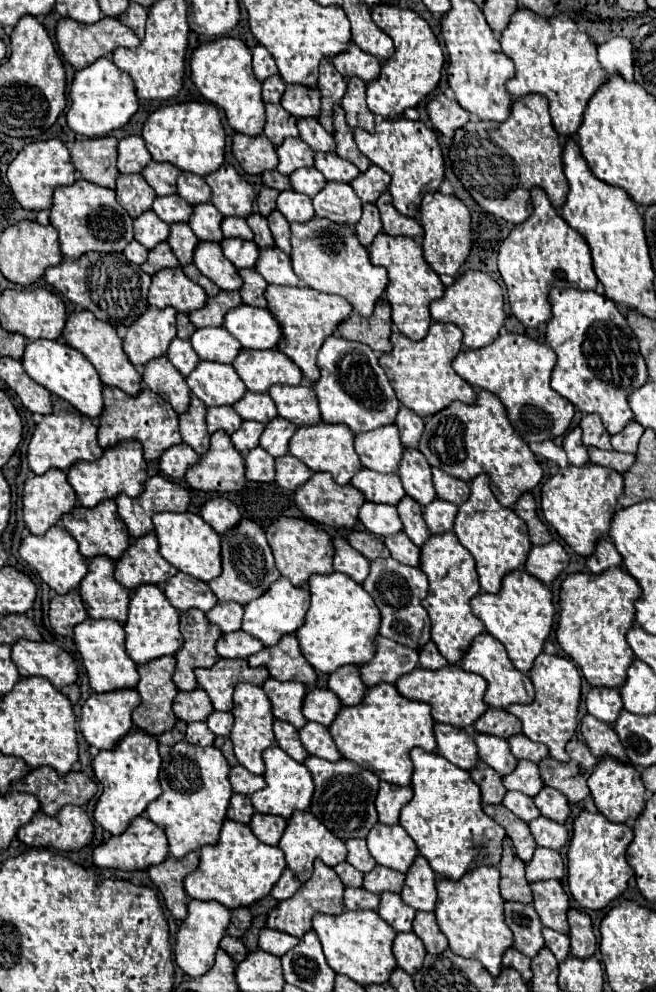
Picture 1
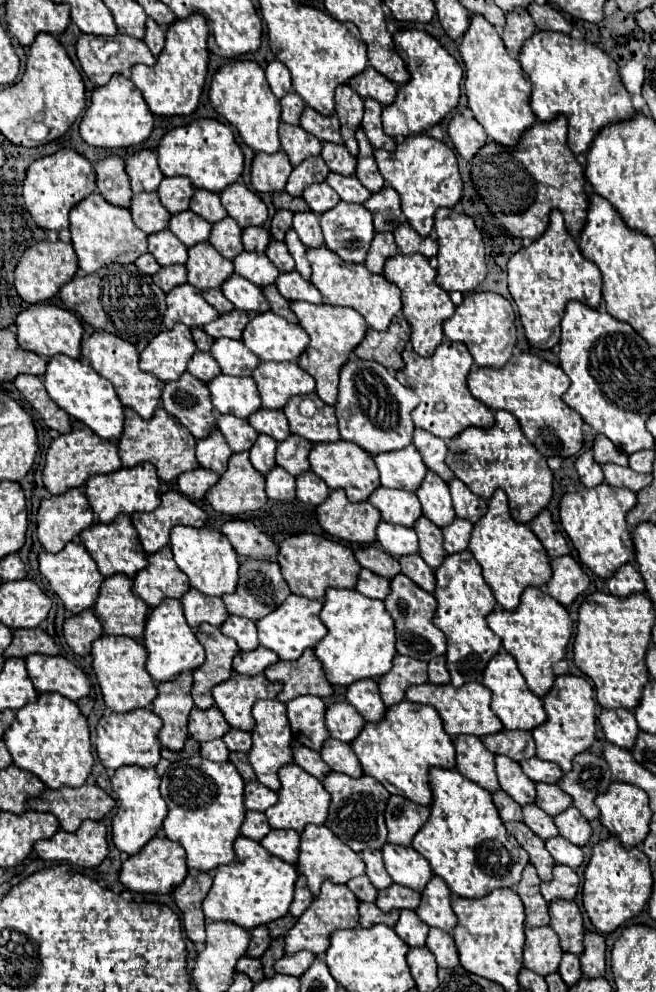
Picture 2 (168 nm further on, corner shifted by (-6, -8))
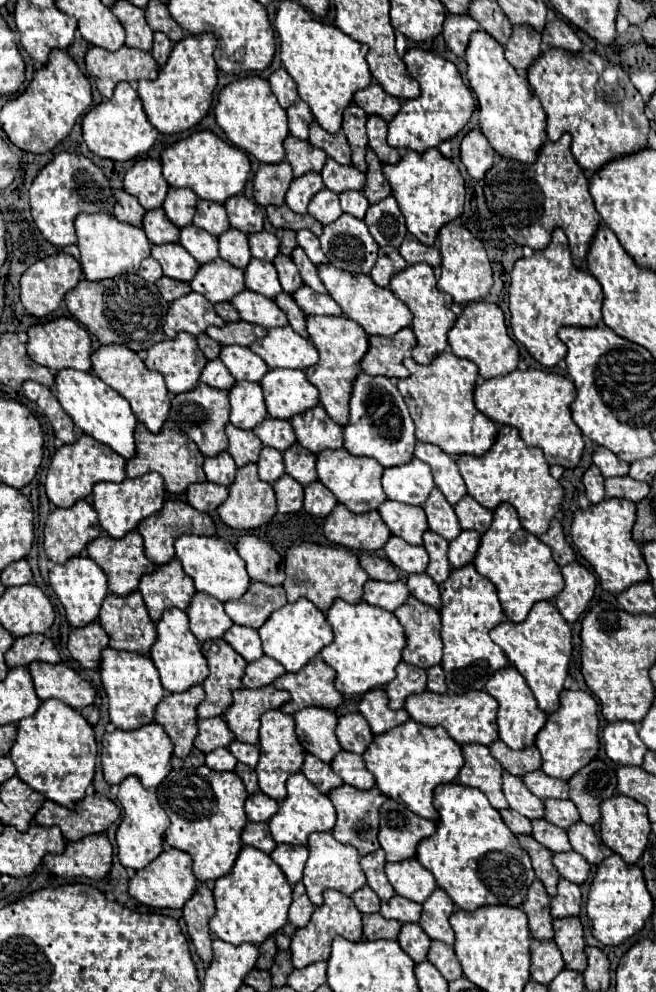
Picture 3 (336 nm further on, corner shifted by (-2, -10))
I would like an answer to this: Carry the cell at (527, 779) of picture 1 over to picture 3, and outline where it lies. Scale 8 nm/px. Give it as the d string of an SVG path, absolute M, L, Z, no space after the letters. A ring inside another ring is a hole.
M546 798L544 800L544 818L560 828L570 828L572 822L580 820L576 806L572 804L572 800L556 800L556 798Z

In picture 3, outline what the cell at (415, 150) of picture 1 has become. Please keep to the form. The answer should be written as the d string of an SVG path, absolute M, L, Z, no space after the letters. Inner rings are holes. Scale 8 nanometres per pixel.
M428 148L424 154L406 150L398 164L382 164L382 174L392 188L400 212L404 214L406 228L426 246L432 246L438 230L462 214L464 208L464 178L458 166L440 154L438 148Z

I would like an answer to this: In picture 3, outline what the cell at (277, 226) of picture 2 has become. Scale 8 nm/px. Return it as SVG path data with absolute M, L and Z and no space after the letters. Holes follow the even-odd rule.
M282 230L280 232L280 254L290 256L294 246L296 246L296 232L294 230Z

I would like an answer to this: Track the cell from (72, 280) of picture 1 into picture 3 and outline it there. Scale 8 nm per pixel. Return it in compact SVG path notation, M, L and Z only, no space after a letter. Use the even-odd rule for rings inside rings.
M122 274L108 280L80 280L64 298L70 314L102 344L122 344L134 352L148 350L156 342L162 342L164 336L164 316L168 302L162 300L156 284L146 282L138 274Z

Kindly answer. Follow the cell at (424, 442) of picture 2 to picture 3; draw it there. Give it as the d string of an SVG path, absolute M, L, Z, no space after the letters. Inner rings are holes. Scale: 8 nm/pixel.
M418 442L414 456L420 458L422 462L430 464L436 486L442 490L442 494L446 496L446 500L452 506L466 494L464 480L462 480L458 468L456 468L456 462L454 462L454 458L450 454L436 448L436 444Z

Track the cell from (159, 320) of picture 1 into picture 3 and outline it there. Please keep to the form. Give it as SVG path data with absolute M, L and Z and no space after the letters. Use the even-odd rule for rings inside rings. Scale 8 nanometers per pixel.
M180 332L172 340L162 340L148 348L144 360L148 370L156 370L164 376L164 382L172 394L188 392L198 384L200 368L206 358L196 346L196 338L188 332Z

